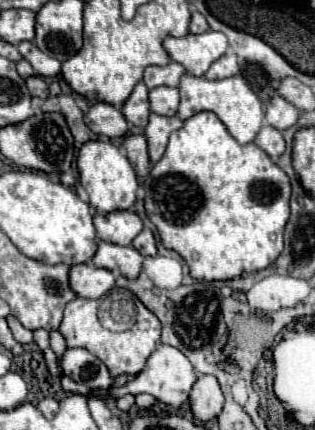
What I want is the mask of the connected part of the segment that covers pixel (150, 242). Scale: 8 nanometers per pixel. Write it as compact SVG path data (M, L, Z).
M144 228L132 242L132 246L142 254L142 256L156 256L156 240L154 240L154 234Z

